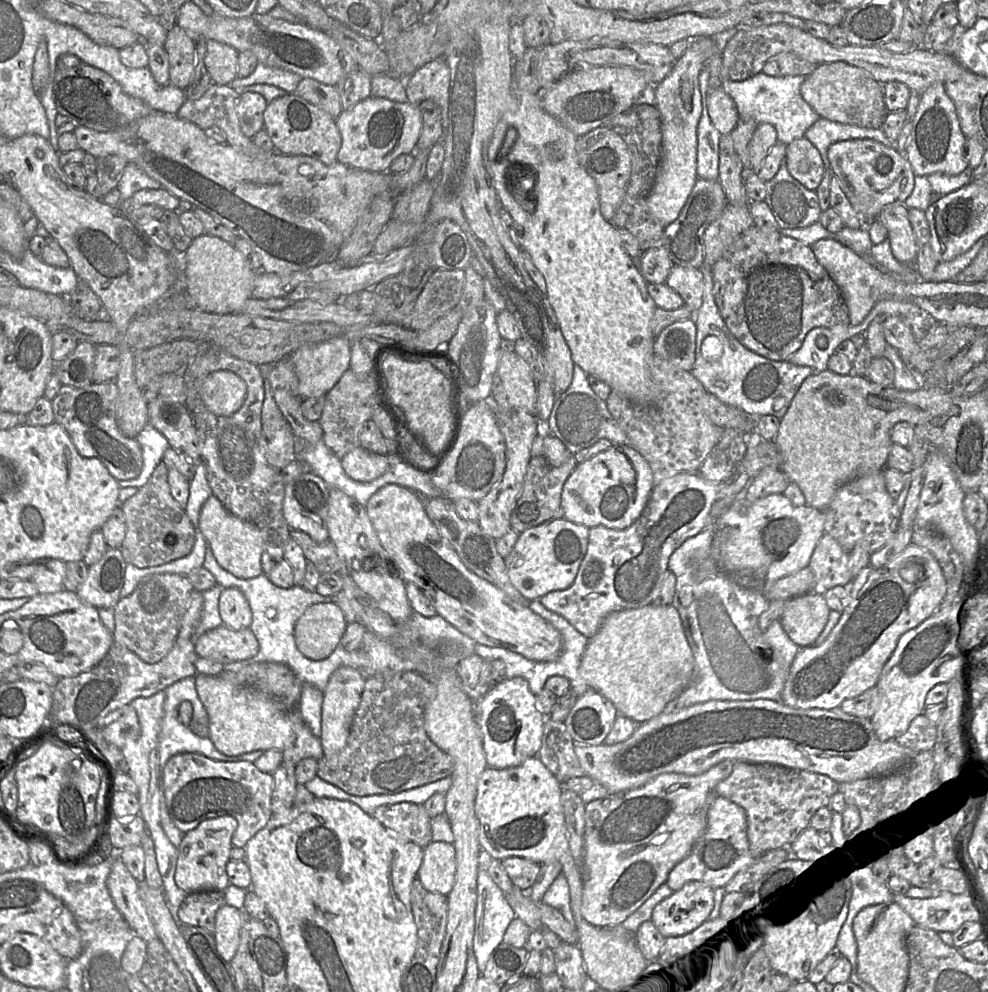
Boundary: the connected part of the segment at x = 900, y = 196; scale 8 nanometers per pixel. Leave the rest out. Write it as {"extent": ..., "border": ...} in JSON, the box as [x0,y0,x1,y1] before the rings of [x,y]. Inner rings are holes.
{"extent":[827,139,915,227],"border":[[[871,139],[838,141],[829,146],[827,157],[832,175],[846,195],[851,206],[861,220],[861,227],[868,225],[885,206],[902,204],[911,194],[915,175],[904,155],[893,147],[888,147]]]}

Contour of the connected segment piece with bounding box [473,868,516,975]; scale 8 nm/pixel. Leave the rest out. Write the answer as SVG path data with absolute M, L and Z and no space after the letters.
M479 868L473 948L481 975L492 952L503 942L505 931L515 917L505 893L487 870Z

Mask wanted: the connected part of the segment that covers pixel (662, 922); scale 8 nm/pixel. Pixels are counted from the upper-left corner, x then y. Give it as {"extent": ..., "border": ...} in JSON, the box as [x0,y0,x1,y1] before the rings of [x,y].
{"extent":[651,881,714,938],"border":[[[691,881],[658,903],[651,920],[665,938],[683,936],[705,923],[713,906],[714,889]]]}

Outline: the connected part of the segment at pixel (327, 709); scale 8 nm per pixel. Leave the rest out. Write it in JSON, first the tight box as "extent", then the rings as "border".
{"extent":[320,666,366,756],"border":[[[341,666],[333,672],[326,689],[321,710],[320,741],[324,756],[340,752],[347,744],[352,722],[359,707],[366,679],[350,666]]]}

